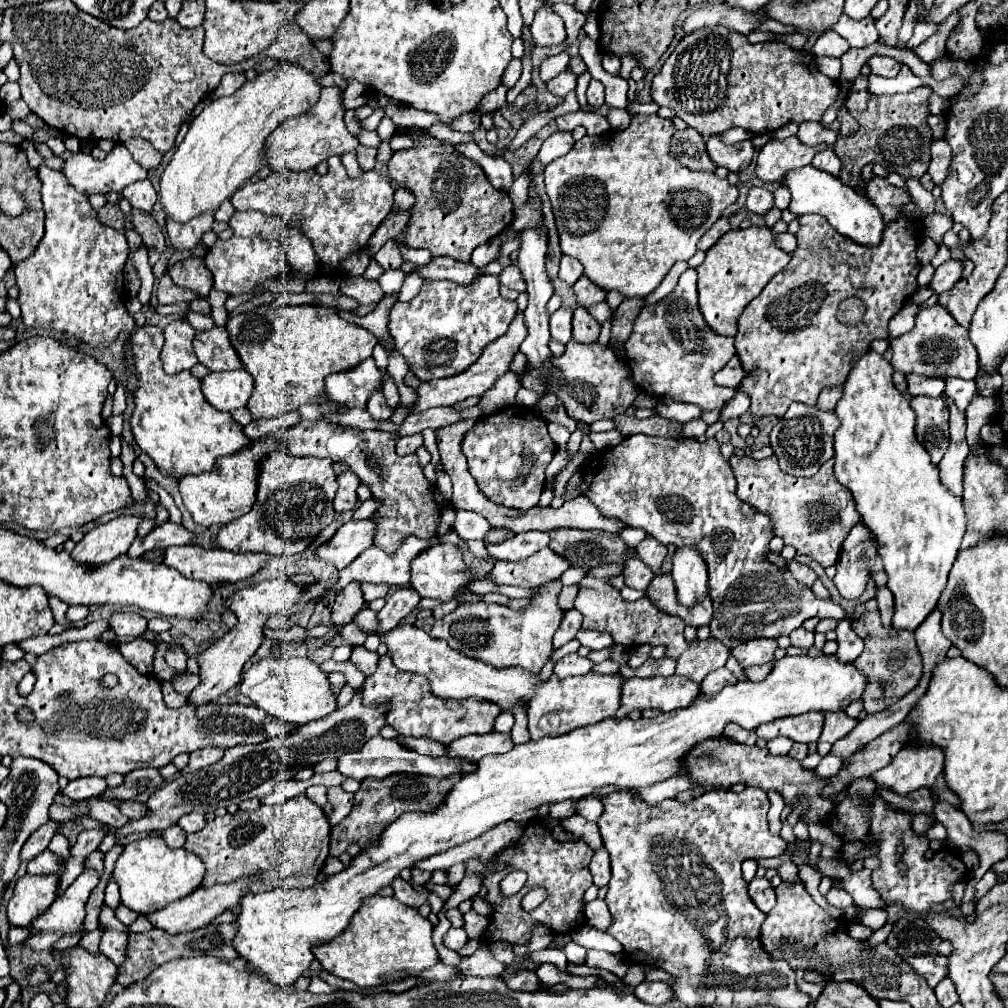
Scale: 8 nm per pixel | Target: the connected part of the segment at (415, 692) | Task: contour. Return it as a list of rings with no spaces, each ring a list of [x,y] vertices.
[[[380,656],[378,668],[374,674],[366,676],[362,684],[362,704],[366,706],[388,706],[386,708],[386,722],[400,734],[400,736],[414,736],[414,738],[430,738],[442,744],[452,744],[454,740],[466,734],[486,734],[492,730],[494,718],[500,714],[500,708],[492,702],[474,700],[442,700],[430,692],[430,684],[422,680],[418,674],[406,674],[396,670],[390,656]]]

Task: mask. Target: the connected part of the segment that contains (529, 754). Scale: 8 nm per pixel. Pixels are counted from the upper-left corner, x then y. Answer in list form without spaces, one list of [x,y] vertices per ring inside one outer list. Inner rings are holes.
[[[784,656],[782,660],[776,662],[776,666],[772,668],[772,672],[768,674],[768,678],[764,682],[738,682],[734,686],[726,686],[722,692],[714,694],[714,696],[698,696],[698,700],[694,700],[694,704],[690,704],[684,710],[674,710],[674,712],[666,712],[660,714],[658,718],[646,720],[620,720],[614,722],[612,718],[602,720],[598,724],[592,726],[582,726],[576,728],[568,734],[556,736],[556,738],[542,738],[542,740],[528,740],[524,744],[514,746],[510,752],[506,754],[492,754],[492,756],[484,756],[482,760],[476,762],[476,770],[470,774],[464,774],[446,794],[444,802],[432,810],[432,812],[406,812],[402,814],[396,822],[392,822],[390,826],[384,828],[384,832],[378,836],[376,842],[370,842],[362,848],[362,852],[358,856],[352,858],[352,862],[338,874],[326,876],[326,880],[318,882],[312,888],[276,888],[276,890],[268,890],[262,894],[246,894],[246,900],[242,902],[242,912],[238,916],[238,936],[234,938],[234,946],[238,950],[238,954],[248,960],[250,968],[258,968],[262,970],[268,980],[280,984],[280,986],[292,986],[296,982],[296,978],[308,970],[310,962],[314,960],[312,948],[330,942],[332,938],[336,938],[340,932],[344,932],[350,926],[350,920],[354,916],[354,912],[358,912],[358,908],[364,904],[364,898],[376,896],[384,886],[390,886],[394,882],[394,878],[400,876],[402,870],[412,870],[416,866],[416,862],[426,860],[434,854],[446,852],[454,846],[460,846],[464,842],[470,842],[478,836],[482,836],[484,832],[488,832],[490,828],[510,820],[516,814],[522,814],[526,810],[534,810],[540,804],[546,802],[562,802],[568,798],[580,800],[584,796],[588,796],[594,788],[600,786],[620,786],[620,788],[642,788],[642,786],[650,786],[658,780],[666,780],[670,776],[676,776],[682,772],[682,756],[686,756],[686,752],[710,738],[710,736],[720,736],[724,732],[724,724],[728,722],[736,722],[746,730],[754,730],[756,726],[764,724],[764,722],[772,722],[776,718],[784,718],[784,716],[798,716],[798,714],[806,714],[806,712],[842,712],[846,710],[854,700],[860,700],[864,690],[866,690],[868,678],[852,664],[852,662],[838,662],[836,656]]]

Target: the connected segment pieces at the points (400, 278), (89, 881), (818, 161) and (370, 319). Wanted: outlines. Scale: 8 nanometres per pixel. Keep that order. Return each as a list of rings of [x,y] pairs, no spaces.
[[[398,268],[398,270],[386,270],[382,276],[378,278],[378,282],[380,282],[382,290],[384,290],[384,296],[386,296],[386,298],[388,298],[388,296],[398,298],[398,296],[400,296],[400,288],[402,288],[402,284],[404,284],[406,279],[406,274]]]
[[[82,872],[66,890],[60,894],[50,908],[46,908],[34,922],[30,930],[60,930],[62,934],[80,934],[86,936],[84,918],[86,918],[86,902],[90,892],[98,886],[98,876],[94,872]]]
[[[824,150],[824,152],[818,152],[812,160],[812,166],[818,168],[818,170],[824,170],[828,174],[834,174],[838,176],[838,170],[840,170],[840,160],[836,156],[834,150]]]
[[[388,298],[388,300],[380,300],[376,310],[366,314],[364,318],[358,318],[358,326],[370,330],[374,336],[378,336],[386,350],[390,350],[390,340],[388,340],[388,310],[392,308],[394,304],[394,298]]]

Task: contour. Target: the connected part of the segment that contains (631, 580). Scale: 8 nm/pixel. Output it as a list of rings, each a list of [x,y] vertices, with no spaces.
[[[632,552],[632,556],[628,558],[628,562],[624,566],[624,578],[626,578],[626,586],[628,588],[646,592],[650,582],[654,580],[654,572],[650,568],[646,568],[646,564],[638,562],[638,558]]]

